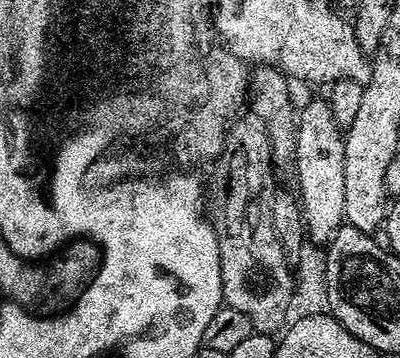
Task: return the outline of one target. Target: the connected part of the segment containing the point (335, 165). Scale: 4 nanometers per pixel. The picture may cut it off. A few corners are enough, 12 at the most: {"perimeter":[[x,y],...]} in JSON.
{"perimeter":[[325,98],[298,111],[304,231],[346,223],[344,138]]}

